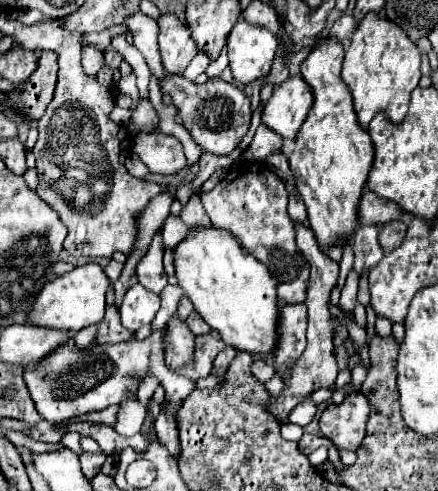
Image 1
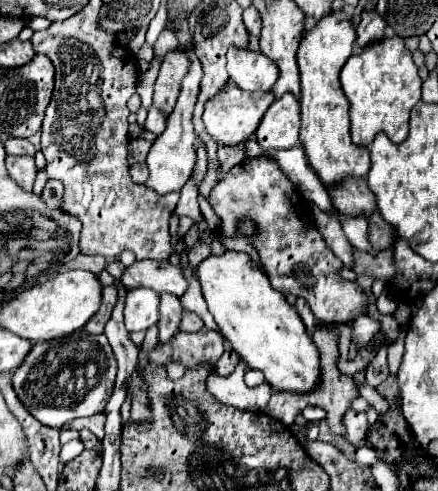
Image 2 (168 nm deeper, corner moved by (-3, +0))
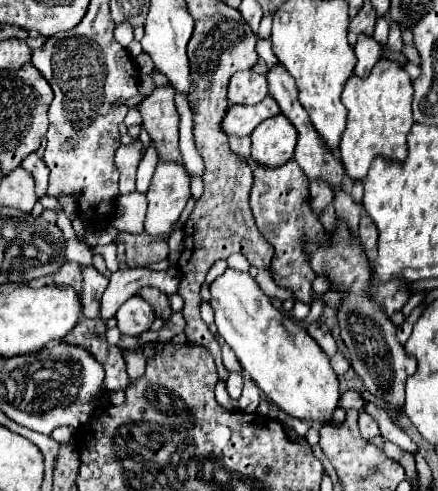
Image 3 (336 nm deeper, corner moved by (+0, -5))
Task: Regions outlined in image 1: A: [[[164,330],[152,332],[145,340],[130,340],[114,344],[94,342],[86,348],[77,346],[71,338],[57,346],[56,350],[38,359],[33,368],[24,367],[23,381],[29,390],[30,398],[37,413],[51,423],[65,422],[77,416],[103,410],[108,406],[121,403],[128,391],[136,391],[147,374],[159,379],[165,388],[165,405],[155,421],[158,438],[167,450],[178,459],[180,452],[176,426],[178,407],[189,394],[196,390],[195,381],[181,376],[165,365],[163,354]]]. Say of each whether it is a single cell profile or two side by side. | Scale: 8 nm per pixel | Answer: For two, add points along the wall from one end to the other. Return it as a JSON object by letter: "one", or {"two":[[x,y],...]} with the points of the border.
{"A":"one"}

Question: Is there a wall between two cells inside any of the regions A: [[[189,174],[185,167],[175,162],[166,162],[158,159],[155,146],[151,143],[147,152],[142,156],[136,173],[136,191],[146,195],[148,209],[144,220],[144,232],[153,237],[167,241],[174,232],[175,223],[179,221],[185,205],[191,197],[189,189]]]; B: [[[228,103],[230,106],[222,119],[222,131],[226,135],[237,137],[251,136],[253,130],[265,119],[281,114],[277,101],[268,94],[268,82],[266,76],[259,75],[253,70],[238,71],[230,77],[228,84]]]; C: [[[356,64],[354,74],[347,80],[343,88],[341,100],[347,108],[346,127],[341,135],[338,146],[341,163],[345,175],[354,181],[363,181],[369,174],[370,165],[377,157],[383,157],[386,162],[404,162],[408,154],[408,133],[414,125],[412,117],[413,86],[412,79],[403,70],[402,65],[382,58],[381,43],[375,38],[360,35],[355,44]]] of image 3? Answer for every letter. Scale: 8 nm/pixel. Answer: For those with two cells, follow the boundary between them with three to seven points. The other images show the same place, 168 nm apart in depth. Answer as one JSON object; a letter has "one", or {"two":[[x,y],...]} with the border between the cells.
{"A":{"two":[[160,160],[150,178],[146,194]]},"B":{"two":[[268,94],[255,104],[230,105]]},"C":{"two":[[381,57],[368,75],[361,77],[354,74]]}}

